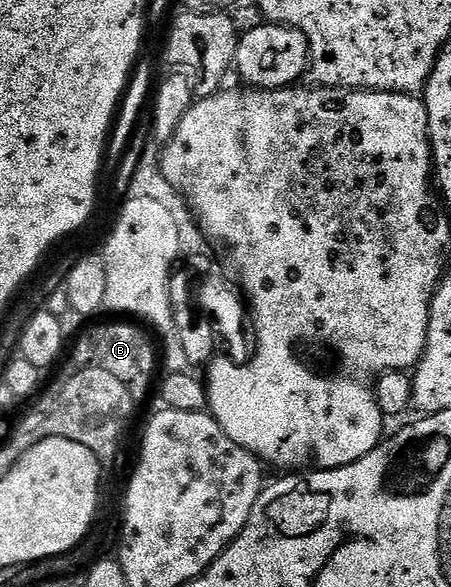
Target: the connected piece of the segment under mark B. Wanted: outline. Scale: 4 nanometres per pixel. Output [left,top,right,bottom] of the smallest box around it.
[71,322,155,401]

